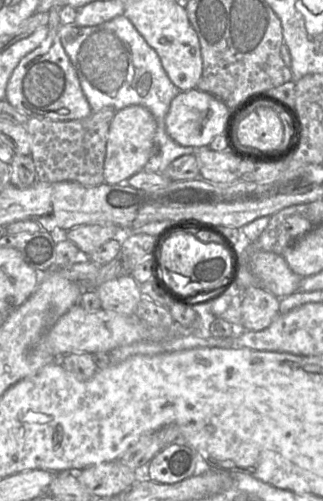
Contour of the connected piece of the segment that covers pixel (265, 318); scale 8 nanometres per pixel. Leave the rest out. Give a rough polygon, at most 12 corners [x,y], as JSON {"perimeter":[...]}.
{"perimeter":[[249,287],[242,329],[261,331],[280,314],[280,299]]}

